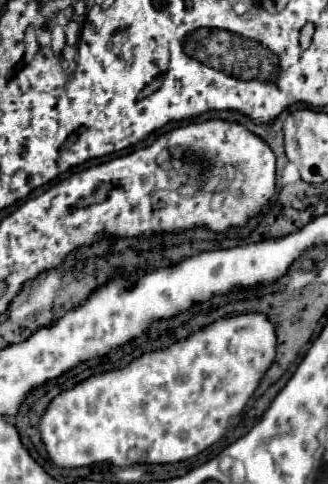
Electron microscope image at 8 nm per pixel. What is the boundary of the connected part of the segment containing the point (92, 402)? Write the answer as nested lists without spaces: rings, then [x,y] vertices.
[[[242,312],[214,320],[212,324],[162,350],[146,352],[124,368],[88,376],[74,388],[60,392],[38,420],[40,438],[50,460],[62,468],[90,464],[172,464],[188,460],[218,442],[228,420],[238,416],[258,388],[276,356],[276,324],[264,312]]]

